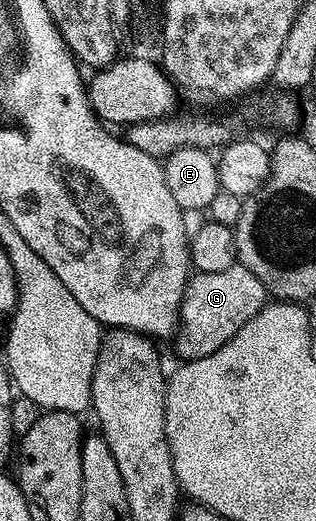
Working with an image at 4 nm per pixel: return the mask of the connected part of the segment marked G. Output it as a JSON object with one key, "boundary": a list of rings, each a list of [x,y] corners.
{"boundary":[[[236,262],[227,270],[190,275],[181,300],[179,329],[175,334],[178,357],[197,360],[200,356],[215,354],[215,350],[227,343],[266,303],[267,293],[259,278]]]}

